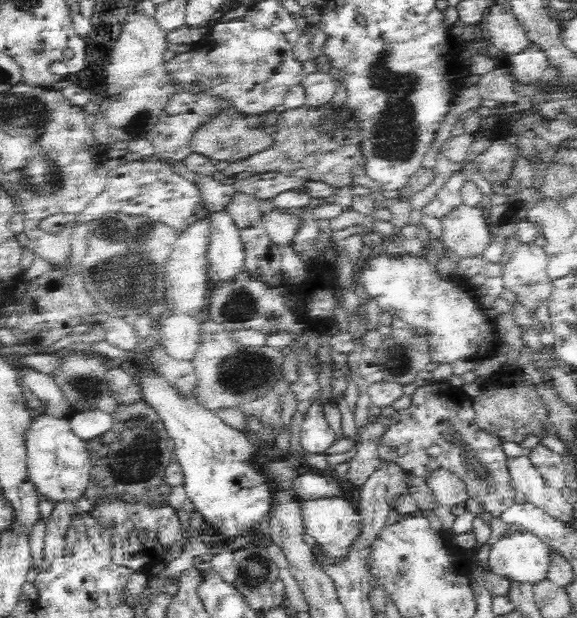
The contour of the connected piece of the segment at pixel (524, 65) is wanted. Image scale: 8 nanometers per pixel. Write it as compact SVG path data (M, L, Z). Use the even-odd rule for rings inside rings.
M534 44L524 50L524 54L518 56L509 56L509 70L516 84L538 85L548 68L546 56Z

